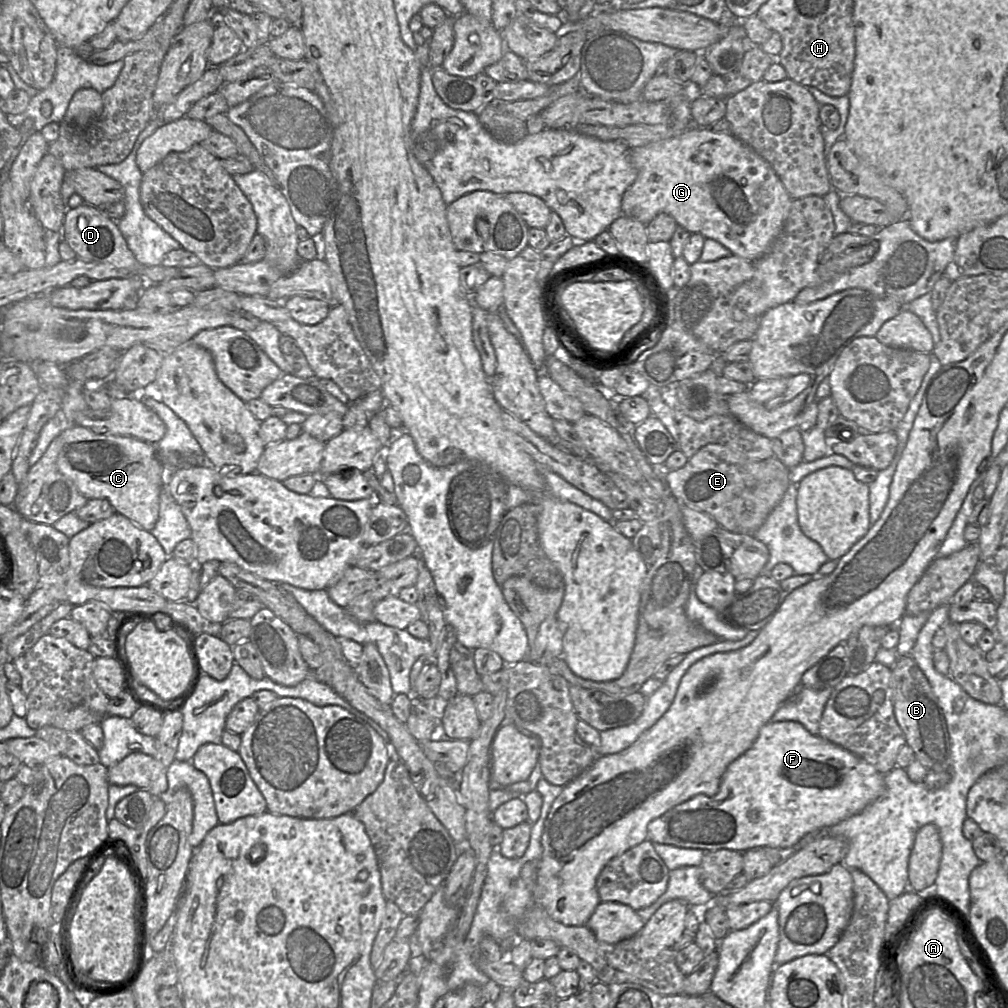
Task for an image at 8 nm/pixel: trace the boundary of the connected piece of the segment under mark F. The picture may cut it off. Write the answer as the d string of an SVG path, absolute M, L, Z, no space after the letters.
M768 722L752 746L728 765L715 795L696 795L652 820L647 826L647 840L704 852L788 848L806 834L834 826L879 799L885 792L883 776L853 753L812 735L797 722Z

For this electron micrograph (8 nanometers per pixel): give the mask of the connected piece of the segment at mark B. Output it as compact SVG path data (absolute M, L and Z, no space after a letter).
M910 655L899 657L890 669L895 718L904 733L906 744L913 749L914 758L929 772L950 774L950 738L946 720L928 679Z

